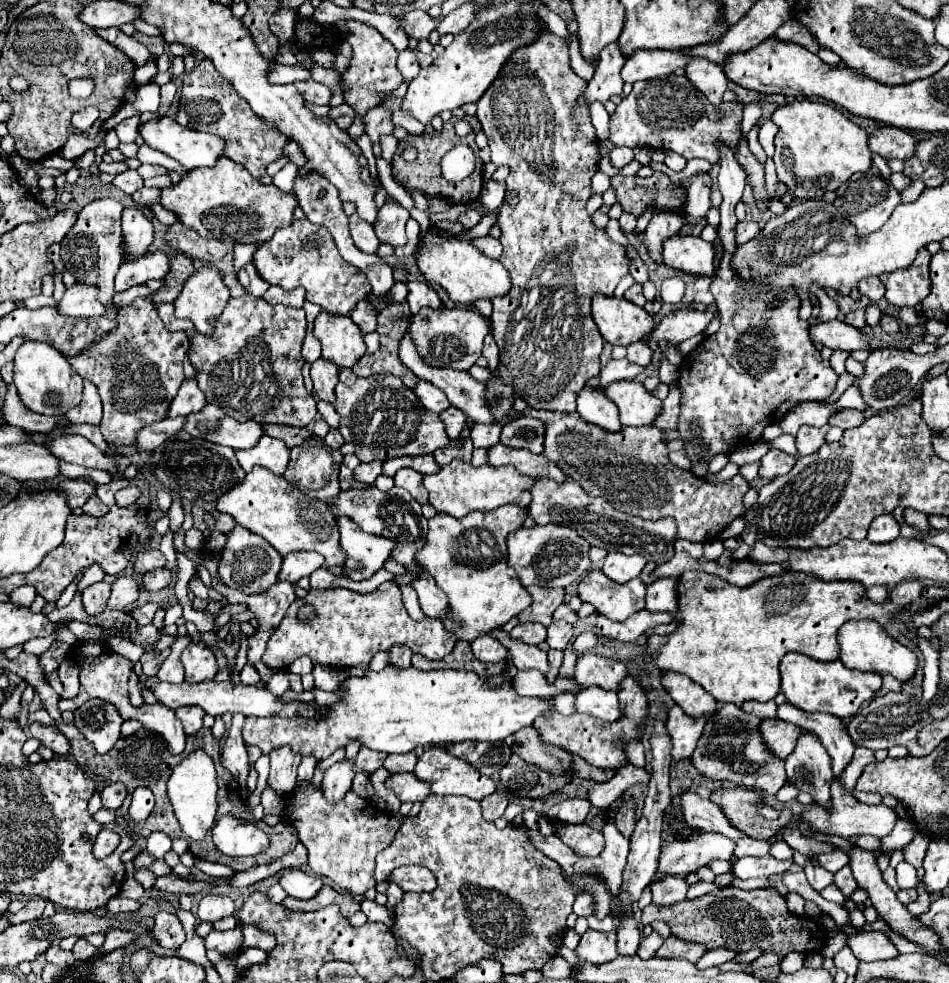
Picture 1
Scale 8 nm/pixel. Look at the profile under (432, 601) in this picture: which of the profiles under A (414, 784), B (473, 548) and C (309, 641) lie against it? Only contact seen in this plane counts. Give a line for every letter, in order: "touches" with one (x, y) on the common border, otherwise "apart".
A: apart
B: touches (442, 590)
C: touches (434, 617)

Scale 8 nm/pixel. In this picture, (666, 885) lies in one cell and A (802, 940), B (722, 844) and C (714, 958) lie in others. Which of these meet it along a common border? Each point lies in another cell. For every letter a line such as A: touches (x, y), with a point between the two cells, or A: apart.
A: touches (668, 904)
B: touches (672, 875)
C: apart

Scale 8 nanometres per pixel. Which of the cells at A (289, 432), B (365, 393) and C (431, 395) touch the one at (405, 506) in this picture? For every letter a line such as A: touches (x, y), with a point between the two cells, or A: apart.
A: apart
B: apart
C: apart

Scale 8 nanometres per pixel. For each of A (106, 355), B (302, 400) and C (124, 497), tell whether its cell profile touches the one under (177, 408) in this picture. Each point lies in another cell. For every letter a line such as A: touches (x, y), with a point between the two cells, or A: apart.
A: touches (175, 396)
B: touches (202, 390)
C: apart

